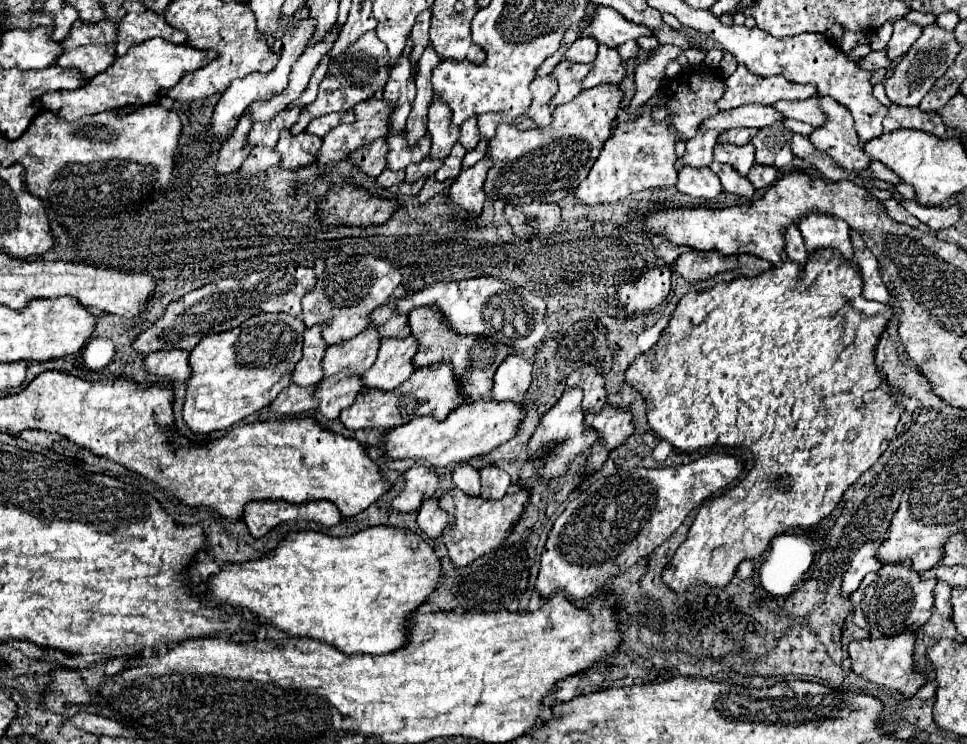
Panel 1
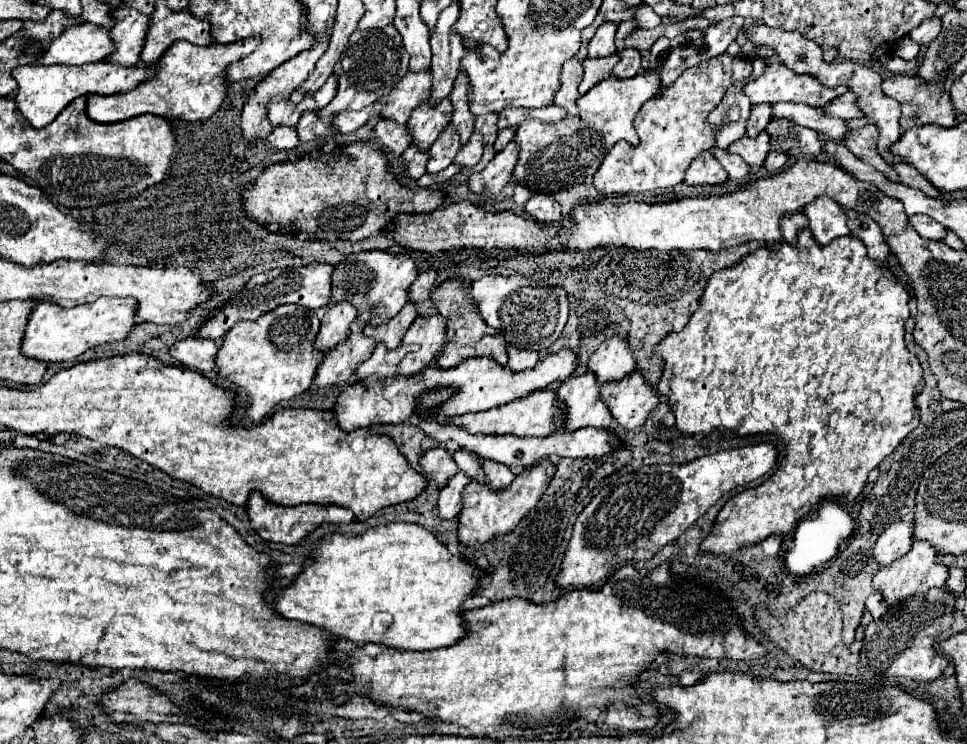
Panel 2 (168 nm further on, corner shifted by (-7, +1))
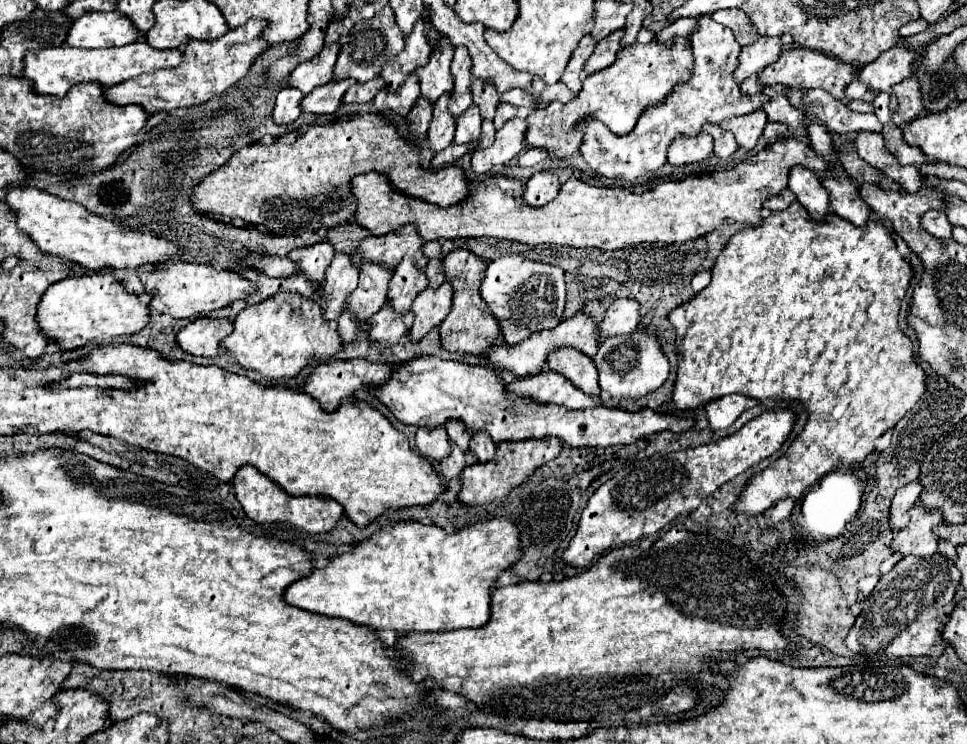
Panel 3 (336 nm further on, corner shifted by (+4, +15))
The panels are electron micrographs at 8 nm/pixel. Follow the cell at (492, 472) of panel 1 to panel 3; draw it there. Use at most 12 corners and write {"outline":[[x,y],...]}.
{"outline":[[489,433],[471,435],[469,449],[481,463],[495,457]]}

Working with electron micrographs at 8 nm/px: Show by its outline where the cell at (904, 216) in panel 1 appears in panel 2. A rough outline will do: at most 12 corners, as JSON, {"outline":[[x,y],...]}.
{"outline":[[910,215],[908,223],[926,239],[942,241],[946,229],[928,215]]}

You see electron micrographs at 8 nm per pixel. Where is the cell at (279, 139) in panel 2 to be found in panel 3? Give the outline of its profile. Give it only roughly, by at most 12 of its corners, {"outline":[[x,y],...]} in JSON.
{"outline":[[295,87],[277,93],[273,119],[291,123],[301,115],[301,97]]}

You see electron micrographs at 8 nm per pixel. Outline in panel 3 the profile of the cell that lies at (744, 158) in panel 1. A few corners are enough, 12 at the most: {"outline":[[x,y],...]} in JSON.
{"outline":[[765,111],[725,119],[723,129],[731,131],[737,145],[753,149],[767,117]]}

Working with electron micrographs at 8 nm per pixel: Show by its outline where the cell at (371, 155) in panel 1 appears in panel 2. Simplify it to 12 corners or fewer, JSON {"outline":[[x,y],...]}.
{"outline":[[378,119],[374,133],[388,153],[410,147],[406,125]]}

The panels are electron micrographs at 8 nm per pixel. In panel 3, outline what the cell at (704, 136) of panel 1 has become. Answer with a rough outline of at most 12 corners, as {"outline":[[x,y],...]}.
{"outline":[[759,37],[743,47],[737,83],[777,61],[781,37]]}

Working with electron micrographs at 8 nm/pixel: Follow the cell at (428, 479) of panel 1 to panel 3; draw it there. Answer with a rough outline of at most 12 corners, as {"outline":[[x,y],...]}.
{"outline":[[443,427],[419,429],[417,449],[429,461],[451,453]]}

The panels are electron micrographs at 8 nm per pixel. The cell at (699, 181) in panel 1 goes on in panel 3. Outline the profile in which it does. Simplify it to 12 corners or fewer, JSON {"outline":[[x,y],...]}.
{"outline":[[677,137],[669,145],[671,165],[687,165],[713,155],[713,137]]}

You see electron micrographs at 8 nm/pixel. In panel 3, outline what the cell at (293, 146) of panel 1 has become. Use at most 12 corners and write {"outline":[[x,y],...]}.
{"outline":[[329,81],[301,101],[303,111],[333,113],[355,81]]}

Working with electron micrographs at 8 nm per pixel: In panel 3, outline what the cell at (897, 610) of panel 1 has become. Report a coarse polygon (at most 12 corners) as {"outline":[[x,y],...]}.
{"outline":[[917,503],[893,539],[893,551],[929,557],[937,551],[933,527],[939,509]]}

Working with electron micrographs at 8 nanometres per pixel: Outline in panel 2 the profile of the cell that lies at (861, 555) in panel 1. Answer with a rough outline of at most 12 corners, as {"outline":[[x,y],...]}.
{"outline":[[892,523],[876,539],[880,567],[906,555],[914,523]]}

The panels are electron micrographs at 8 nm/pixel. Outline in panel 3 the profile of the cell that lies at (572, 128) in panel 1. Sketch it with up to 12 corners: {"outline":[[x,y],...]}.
{"outline":[[691,41],[635,43],[525,141],[571,157],[589,119],[621,131],[693,75]]}

